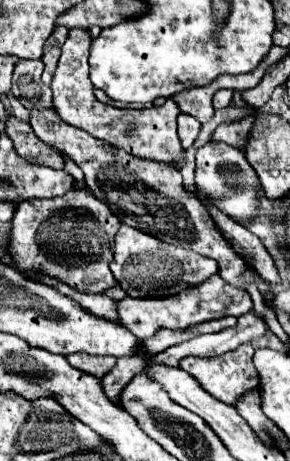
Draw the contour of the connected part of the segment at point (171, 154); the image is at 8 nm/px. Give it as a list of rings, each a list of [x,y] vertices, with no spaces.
[[[72,29],[66,43],[62,45],[62,55],[50,85],[54,91],[54,107],[60,119],[72,127],[84,129],[98,139],[108,141],[118,149],[124,149],[130,155],[174,163],[182,155],[182,145],[176,135],[176,117],[180,113],[178,105],[172,99],[168,99],[166,105],[152,109],[116,109],[112,105],[100,103],[94,97],[94,87],[88,77],[90,45],[92,39],[86,29]]]

